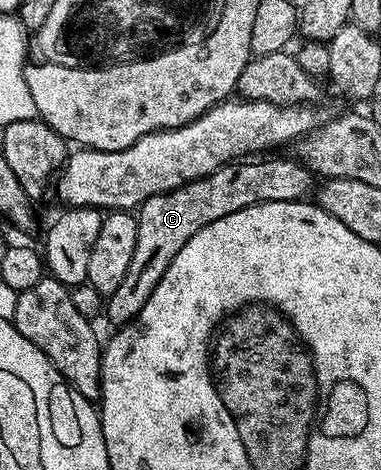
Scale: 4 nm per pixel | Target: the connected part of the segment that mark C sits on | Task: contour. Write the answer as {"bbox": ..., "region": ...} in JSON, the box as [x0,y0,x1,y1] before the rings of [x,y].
{"bbox":[103,156,315,327],"region":[[[269,156],[226,162],[224,166],[199,180],[191,180],[179,188],[168,190],[166,194],[156,194],[141,203],[136,215],[137,239],[135,256],[131,256],[131,268],[127,268],[123,284],[119,284],[119,288],[108,295],[103,306],[104,317],[109,317],[114,322],[114,327],[124,327],[136,319],[143,304],[147,304],[151,292],[155,292],[155,284],[159,284],[163,272],[167,272],[171,260],[179,256],[179,248],[183,248],[183,244],[187,244],[187,240],[191,240],[195,232],[207,228],[207,224],[223,216],[231,216],[231,212],[239,212],[255,204],[299,202],[314,193],[315,175],[302,162],[298,162],[296,157],[265,157]]]}

